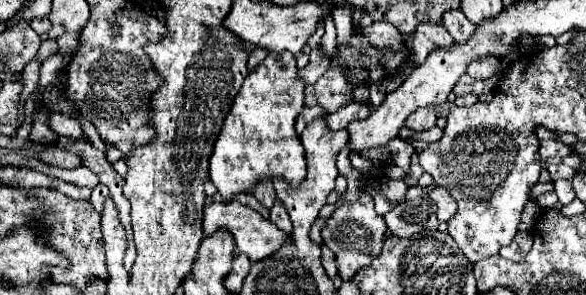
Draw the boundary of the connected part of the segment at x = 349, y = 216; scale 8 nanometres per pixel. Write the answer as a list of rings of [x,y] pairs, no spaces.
[[[362,195],[356,202],[343,205],[331,213],[321,235],[323,243],[337,255],[337,269],[341,279],[353,277],[361,267],[369,265],[373,257],[381,253],[383,233],[385,233],[385,221],[375,213],[374,200],[370,195]]]

